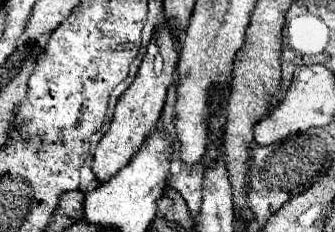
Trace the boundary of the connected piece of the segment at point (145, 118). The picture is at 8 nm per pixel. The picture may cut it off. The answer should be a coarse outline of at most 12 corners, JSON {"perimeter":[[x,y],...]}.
{"perimeter":[[159,26],[93,154],[99,186],[155,130],[175,40]]}

